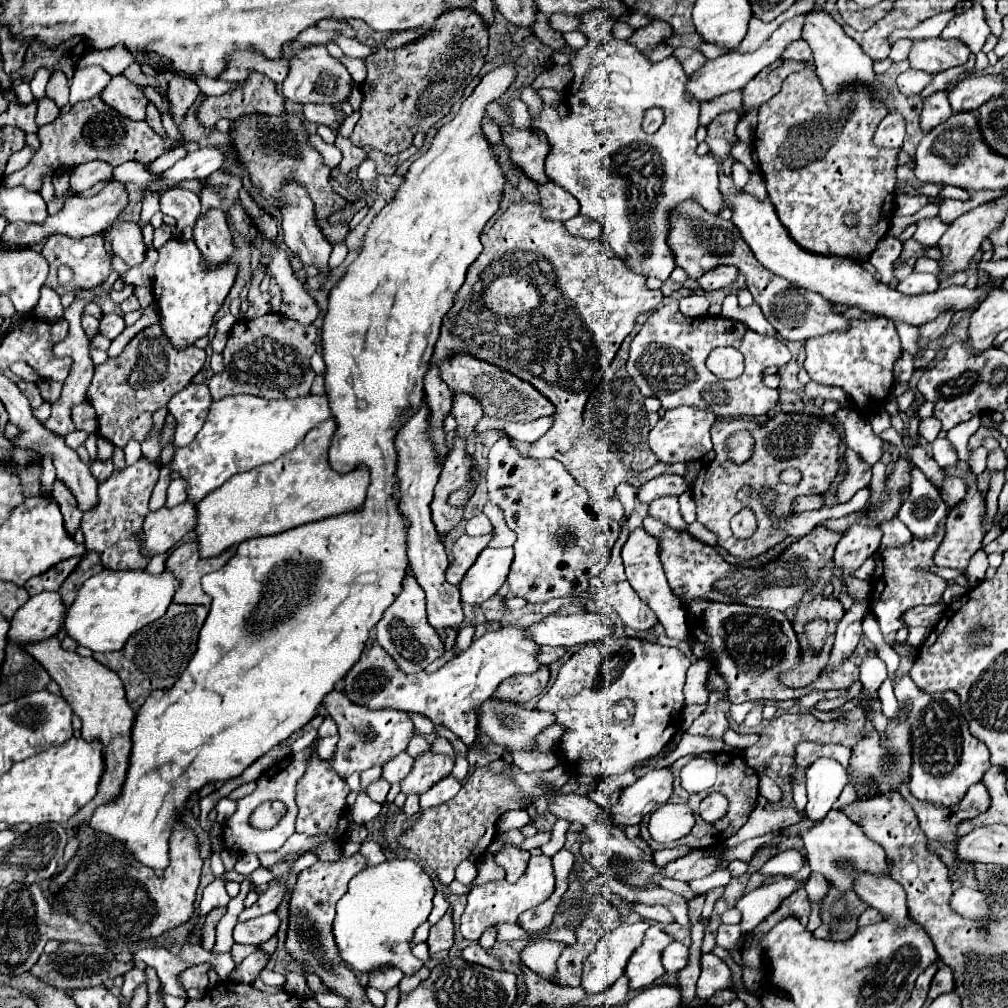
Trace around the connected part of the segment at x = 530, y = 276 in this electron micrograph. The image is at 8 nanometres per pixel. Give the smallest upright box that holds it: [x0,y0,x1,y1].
[434,202,684,500]

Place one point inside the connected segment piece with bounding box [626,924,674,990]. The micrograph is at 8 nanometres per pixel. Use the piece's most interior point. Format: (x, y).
(645, 967)

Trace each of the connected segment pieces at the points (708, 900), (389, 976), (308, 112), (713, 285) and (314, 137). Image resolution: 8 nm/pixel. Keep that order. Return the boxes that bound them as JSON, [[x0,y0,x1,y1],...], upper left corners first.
[[702,887,725,920],[370,968,404,994],[304,104,338,132],[698,266,740,290],[308,134,342,166]]

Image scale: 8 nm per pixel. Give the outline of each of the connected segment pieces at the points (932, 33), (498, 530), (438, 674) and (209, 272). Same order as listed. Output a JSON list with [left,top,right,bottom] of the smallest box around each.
[[888,10,954,44],[484,504,516,548],[342,626,540,744],[152,238,238,348]]

